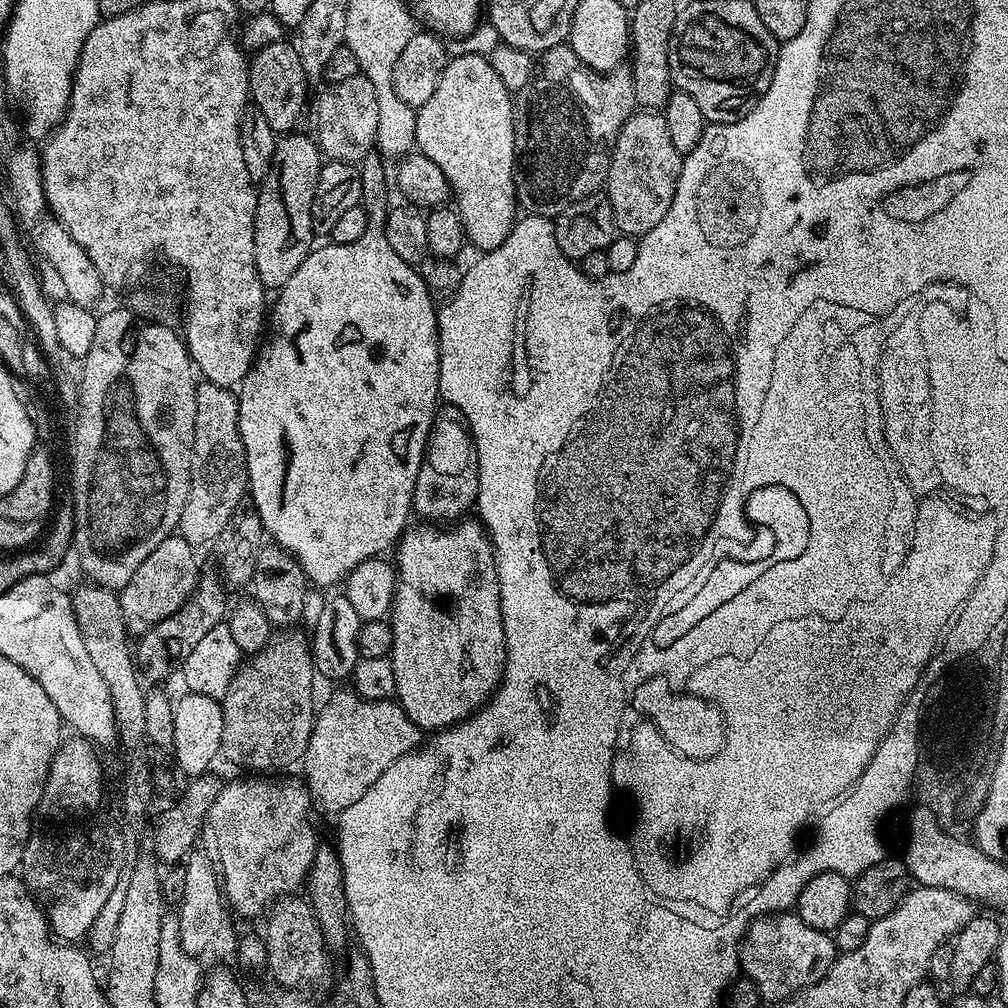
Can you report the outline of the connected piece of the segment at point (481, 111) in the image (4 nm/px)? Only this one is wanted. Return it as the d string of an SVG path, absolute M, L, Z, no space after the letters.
M468 52L465 56L453 55L438 78L437 89L416 114L416 148L442 174L446 174L451 195L454 197L456 213L464 227L464 234L469 245L472 244L481 253L494 250L506 242L506 238L518 219L516 202L516 183L514 169L516 167L516 113L514 96L506 86L502 86L502 78L494 74L494 66L487 55L475 56Z

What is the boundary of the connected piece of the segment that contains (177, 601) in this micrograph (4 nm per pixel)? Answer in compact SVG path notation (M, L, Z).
M178 534L168 536L154 548L118 597L126 630L133 637L142 636L147 630L176 613L197 590L200 579L193 545L185 542Z

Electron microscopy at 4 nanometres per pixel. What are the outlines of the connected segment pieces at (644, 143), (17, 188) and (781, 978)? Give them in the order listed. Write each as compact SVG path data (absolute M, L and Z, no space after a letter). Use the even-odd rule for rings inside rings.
M656 110L633 112L618 134L606 181L606 195L614 210L617 233L639 238L666 218L683 165L684 156L670 138L664 115Z
M15 147L4 163L6 163L8 184L12 194L10 198L13 213L27 241L29 238L31 249L34 252L36 250L58 273L60 282L68 294L67 299L71 303L93 309L95 303L101 298L102 292L106 290L103 276L90 261L84 248L74 242L74 238L71 238L59 220L48 211L44 178L41 176L40 152L37 149Z
M785 910L767 916L757 916L744 930L744 938L738 944L738 968L747 979L754 982L760 991L760 999L764 1002L775 1002L801 992L806 986L814 986L830 970L838 953L833 937L822 930L814 930L814 926L806 926L795 911Z

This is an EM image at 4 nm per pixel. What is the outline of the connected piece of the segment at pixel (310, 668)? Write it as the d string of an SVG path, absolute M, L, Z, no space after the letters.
M288 626L277 631L268 639L264 651L245 659L237 669L222 699L225 722L220 751L223 759L233 760L244 768L288 768L303 761L317 714L318 700L316 704L312 691L316 688L318 673L312 660L309 633L300 630L299 627Z

